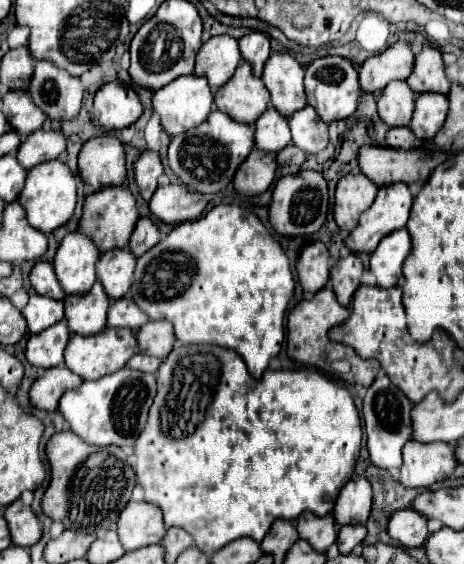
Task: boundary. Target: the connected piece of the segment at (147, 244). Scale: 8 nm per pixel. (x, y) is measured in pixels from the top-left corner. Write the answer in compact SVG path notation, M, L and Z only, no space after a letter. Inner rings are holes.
M143 216L135 230L133 230L133 236L131 236L131 242L129 242L129 250L135 254L135 256L143 256L143 252L151 250L157 242L161 240L161 232L159 228L153 224L151 218Z

